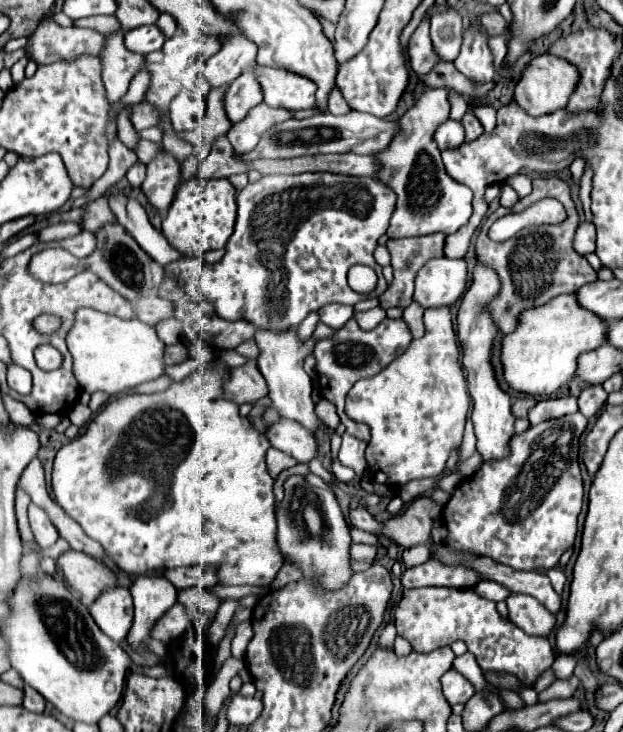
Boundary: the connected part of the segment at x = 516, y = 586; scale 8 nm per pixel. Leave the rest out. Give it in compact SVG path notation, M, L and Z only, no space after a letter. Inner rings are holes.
M473 558L471 566L485 578L499 582L507 586L511 592L517 594L529 594L537 602L541 602L551 614L557 614L561 610L561 596L553 590L549 578L545 574L535 574L535 572L515 572L509 566L495 564L493 560L485 558Z

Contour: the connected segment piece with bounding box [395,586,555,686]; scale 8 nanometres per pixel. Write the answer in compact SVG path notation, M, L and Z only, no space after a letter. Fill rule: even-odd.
M441 586L403 590L403 600L395 608L395 626L397 634L409 640L413 650L419 652L429 652L439 646L449 646L455 640L463 640L483 672L513 674L523 686L533 686L555 662L549 640L529 636L511 620L501 618L495 610L495 602L481 598L475 590Z

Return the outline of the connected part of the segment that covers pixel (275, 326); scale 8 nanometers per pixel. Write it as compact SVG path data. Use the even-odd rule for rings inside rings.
M329 172L263 176L259 182L245 186L237 194L237 224L225 246L225 256L217 264L207 264L197 258L195 262L191 260L191 264L195 264L191 284L213 304L221 318L247 320L257 330L275 332L297 328L307 314L333 302L355 306L363 298L379 298L385 292L387 282L381 274L381 266L373 258L373 250L389 226L395 200L395 192L375 178L355 178ZM353 264L365 264L377 272L379 282L373 292L357 294L347 286L347 270Z

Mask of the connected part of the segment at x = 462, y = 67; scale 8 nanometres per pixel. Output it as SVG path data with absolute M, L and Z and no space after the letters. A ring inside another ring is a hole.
M475 16L475 22L471 22L469 28L465 30L461 52L453 64L459 72L463 72L477 84L485 84L495 78L489 34L485 32L485 28L481 28L481 22L477 20L477 16Z

